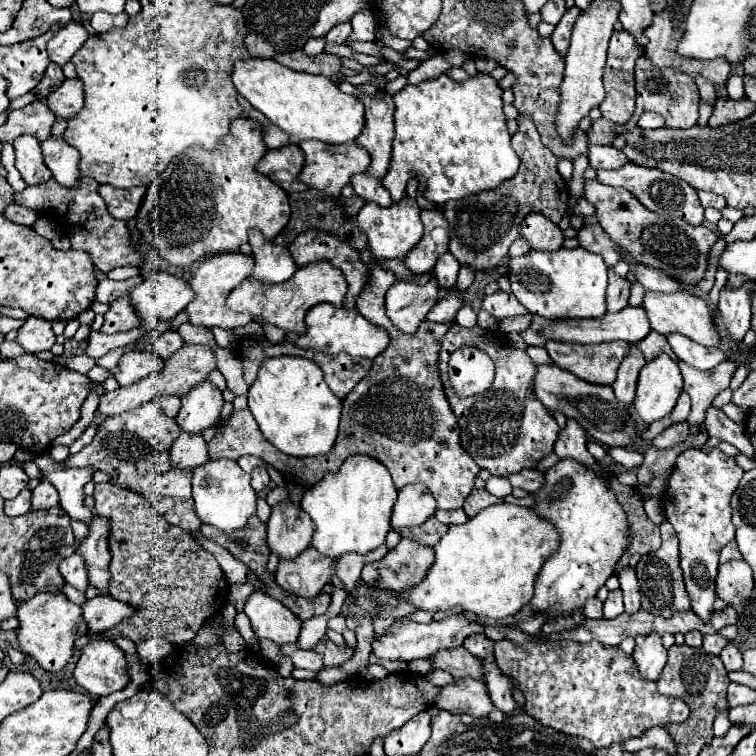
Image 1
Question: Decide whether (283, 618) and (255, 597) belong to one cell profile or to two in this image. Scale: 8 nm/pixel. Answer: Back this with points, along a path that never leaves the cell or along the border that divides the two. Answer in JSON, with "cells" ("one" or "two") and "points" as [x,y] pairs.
{"cells":"one","points":[[271,608]]}

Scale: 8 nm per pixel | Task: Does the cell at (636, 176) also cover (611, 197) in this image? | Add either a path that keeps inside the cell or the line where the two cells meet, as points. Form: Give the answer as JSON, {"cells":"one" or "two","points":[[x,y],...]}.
{"cells":"two","points":[[597,179],[602,184],[622,187],[628,190],[648,210],[660,216],[681,218],[694,226],[699,226],[700,224]]}

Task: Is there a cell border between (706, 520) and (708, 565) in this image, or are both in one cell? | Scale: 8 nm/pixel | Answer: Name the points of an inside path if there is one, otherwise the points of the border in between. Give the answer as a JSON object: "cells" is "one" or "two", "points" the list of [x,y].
{"cells":"one","points":[[708,557]]}

